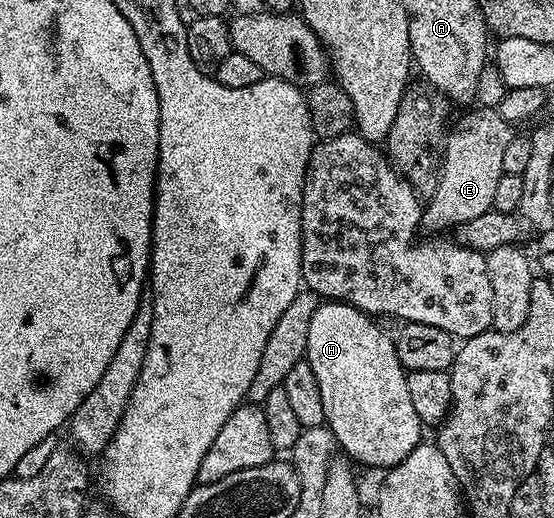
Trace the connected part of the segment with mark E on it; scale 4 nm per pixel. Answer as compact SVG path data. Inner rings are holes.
M475 107L467 112L447 139L443 180L440 183L438 180L433 198L424 206L420 226L431 235L457 227L491 209L494 189L504 175L505 150L515 136L514 126L496 108Z

